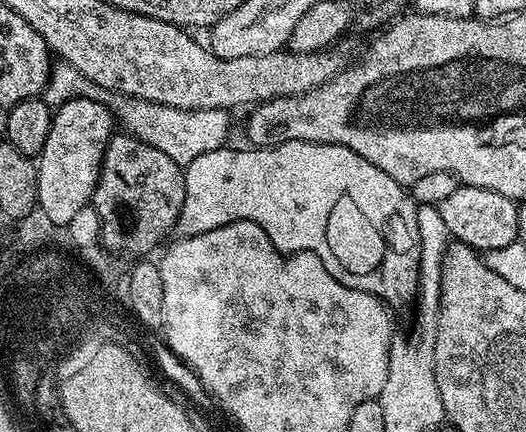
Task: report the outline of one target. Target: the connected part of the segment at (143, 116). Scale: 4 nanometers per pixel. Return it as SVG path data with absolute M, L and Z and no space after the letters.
M120 97L114 103L113 117L126 133L132 134L137 140L165 152L169 160L186 167L197 156L205 156L205 152L224 149L227 138L228 111L225 110L186 110L162 106L140 98Z

